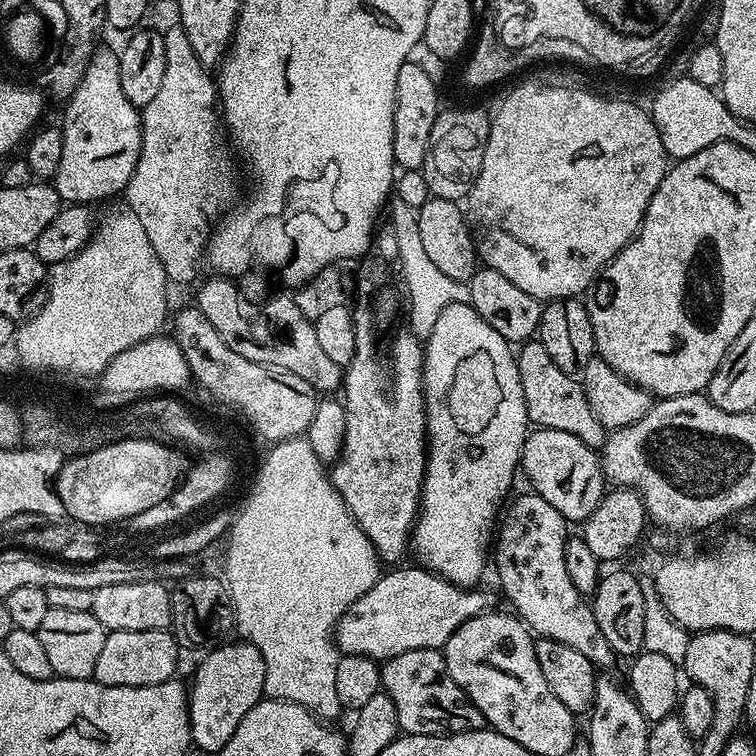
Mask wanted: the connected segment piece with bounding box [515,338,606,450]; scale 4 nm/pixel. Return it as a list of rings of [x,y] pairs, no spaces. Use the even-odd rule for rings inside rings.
[[[538,338],[523,341],[515,353],[515,358],[529,421],[538,428],[566,430],[566,434],[582,438],[586,446],[597,450],[603,448],[606,429],[602,422],[598,422],[598,418],[594,418],[594,410],[590,410],[590,402],[586,402],[583,383],[558,370],[558,366],[554,366],[554,358],[546,354],[546,346],[542,346]]]

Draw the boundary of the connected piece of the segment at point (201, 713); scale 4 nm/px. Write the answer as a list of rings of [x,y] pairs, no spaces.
[[[247,642],[240,643],[241,644],[224,644],[221,646],[221,648],[213,647],[211,650],[208,650],[213,650],[213,652],[208,652],[205,654],[204,661],[202,661],[201,664],[197,666],[196,673],[194,673],[192,676],[192,684],[190,683],[190,687],[188,688],[188,721],[190,722],[190,730],[192,731],[192,744],[197,748],[202,749],[202,751],[206,754],[215,754],[218,750],[222,750],[222,746],[226,746],[226,742],[230,742],[230,734],[234,734],[234,730],[238,730],[238,722],[242,722],[242,718],[246,718],[246,714],[249,712],[249,710],[252,709],[252,707],[254,707],[254,705],[264,696],[264,659],[262,658],[262,654],[258,649],[255,648],[254,645]]]

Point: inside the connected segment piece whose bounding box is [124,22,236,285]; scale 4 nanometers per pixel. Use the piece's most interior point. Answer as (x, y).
(182, 180)

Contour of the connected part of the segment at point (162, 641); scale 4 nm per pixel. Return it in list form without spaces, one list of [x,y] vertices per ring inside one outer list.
[[[122,630],[109,632],[94,666],[93,680],[106,686],[154,686],[177,675],[181,645],[168,630]]]

